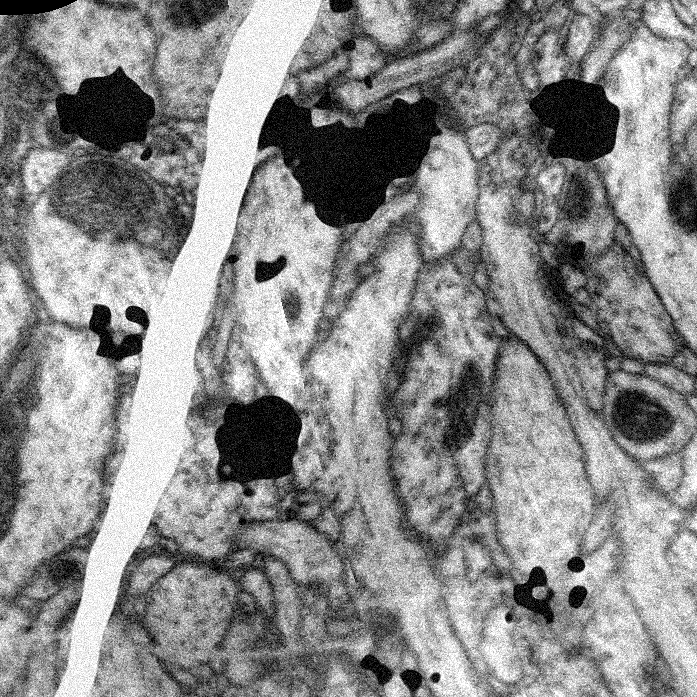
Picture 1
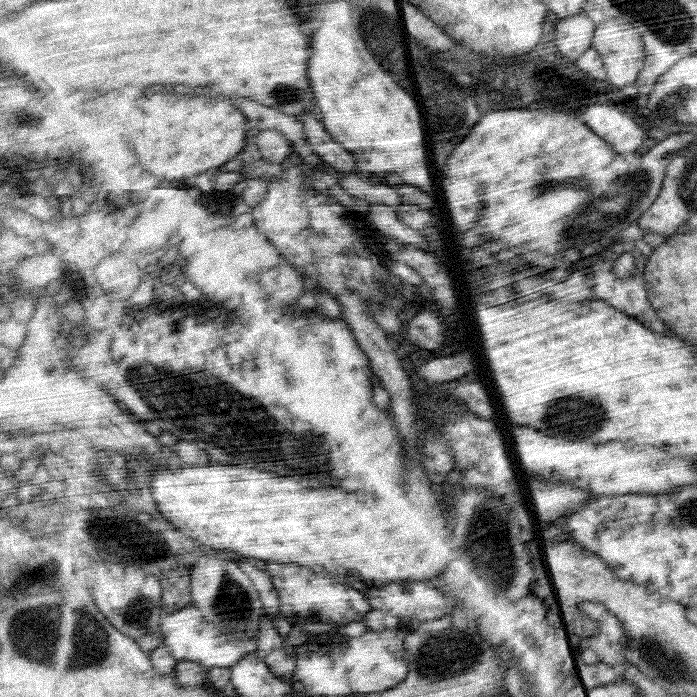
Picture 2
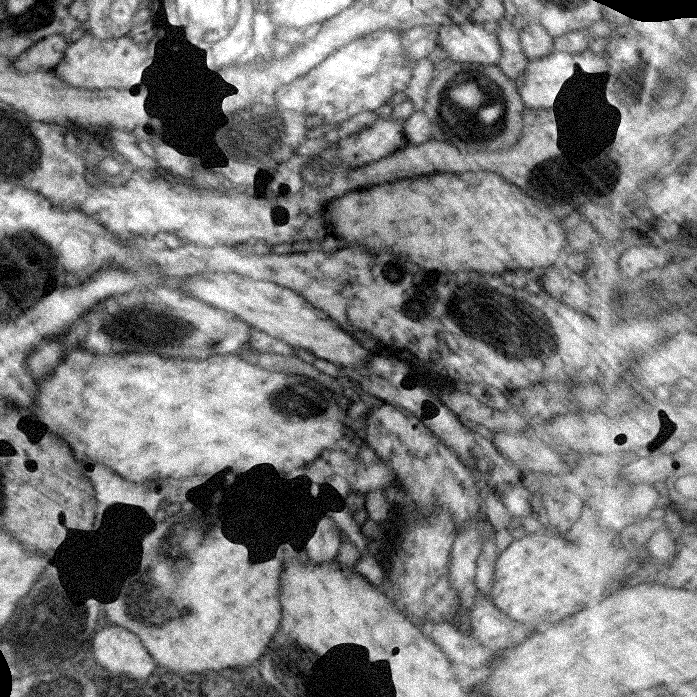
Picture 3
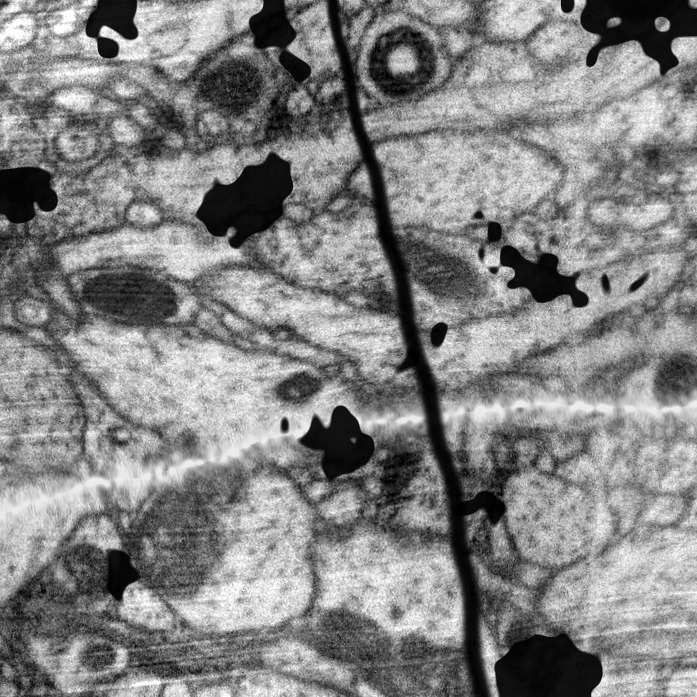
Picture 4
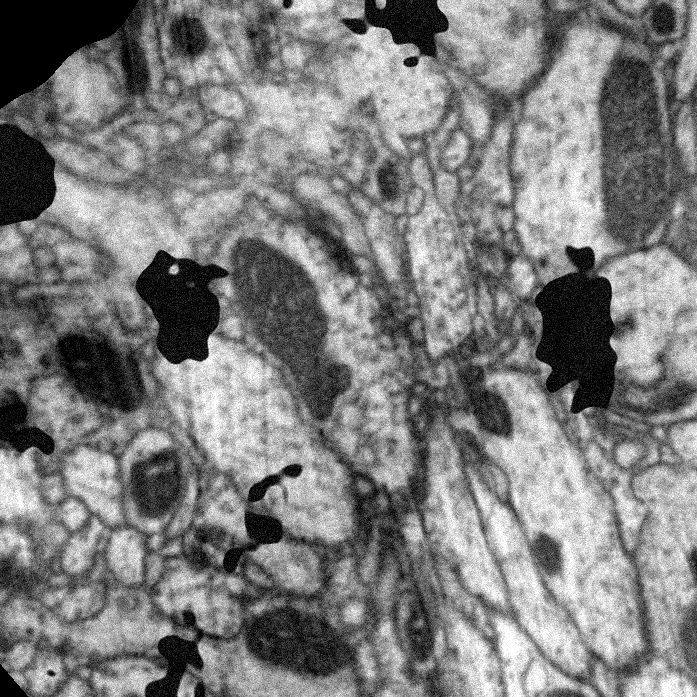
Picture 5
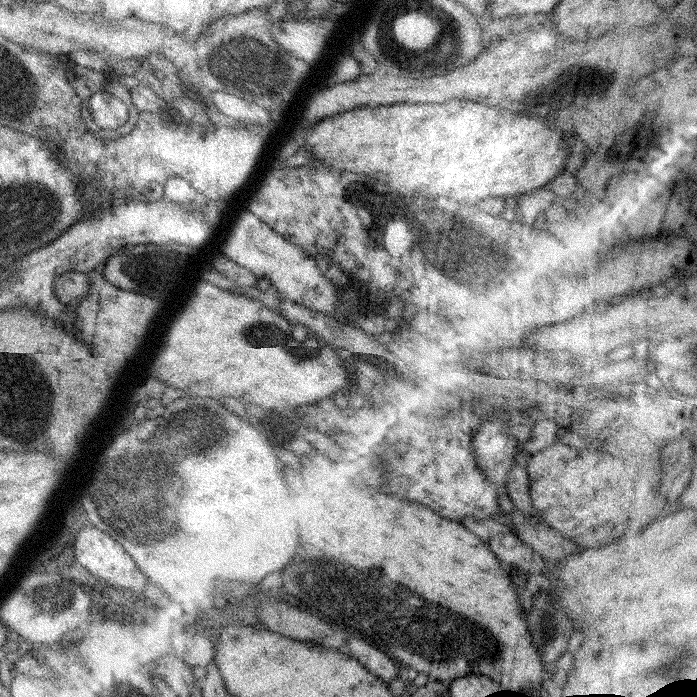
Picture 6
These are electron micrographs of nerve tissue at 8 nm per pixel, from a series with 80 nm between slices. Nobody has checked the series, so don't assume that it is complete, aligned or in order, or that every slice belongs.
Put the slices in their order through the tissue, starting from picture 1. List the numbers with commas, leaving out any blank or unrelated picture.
1, 4, 6, 3, 5, 2

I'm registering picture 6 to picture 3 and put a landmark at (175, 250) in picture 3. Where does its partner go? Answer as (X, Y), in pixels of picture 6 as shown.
(184, 201)

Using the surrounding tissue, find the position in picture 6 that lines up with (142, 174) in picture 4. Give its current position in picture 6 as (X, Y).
(172, 143)

